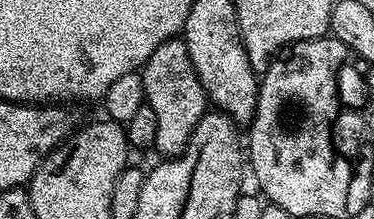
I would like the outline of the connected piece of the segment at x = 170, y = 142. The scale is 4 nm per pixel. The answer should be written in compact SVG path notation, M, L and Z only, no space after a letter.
M173 38L159 44L144 64L142 75L143 99L154 110L154 118L158 118L155 151L160 151L159 155L164 158L178 156L190 142L198 122L210 104L183 39Z

